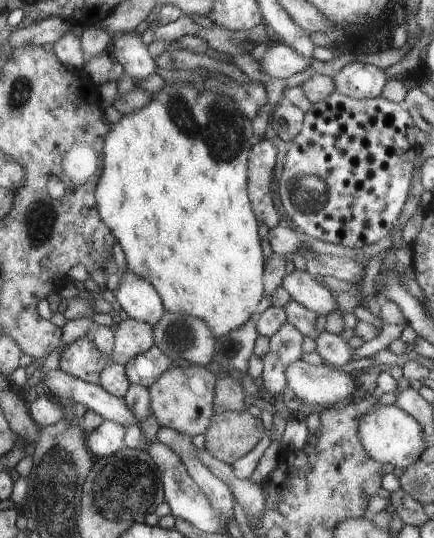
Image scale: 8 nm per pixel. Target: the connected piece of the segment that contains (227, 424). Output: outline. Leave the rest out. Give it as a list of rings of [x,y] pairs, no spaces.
[[[247,411],[214,413],[210,426],[203,433],[205,450],[216,461],[231,466],[254,448],[262,434],[261,420]]]

